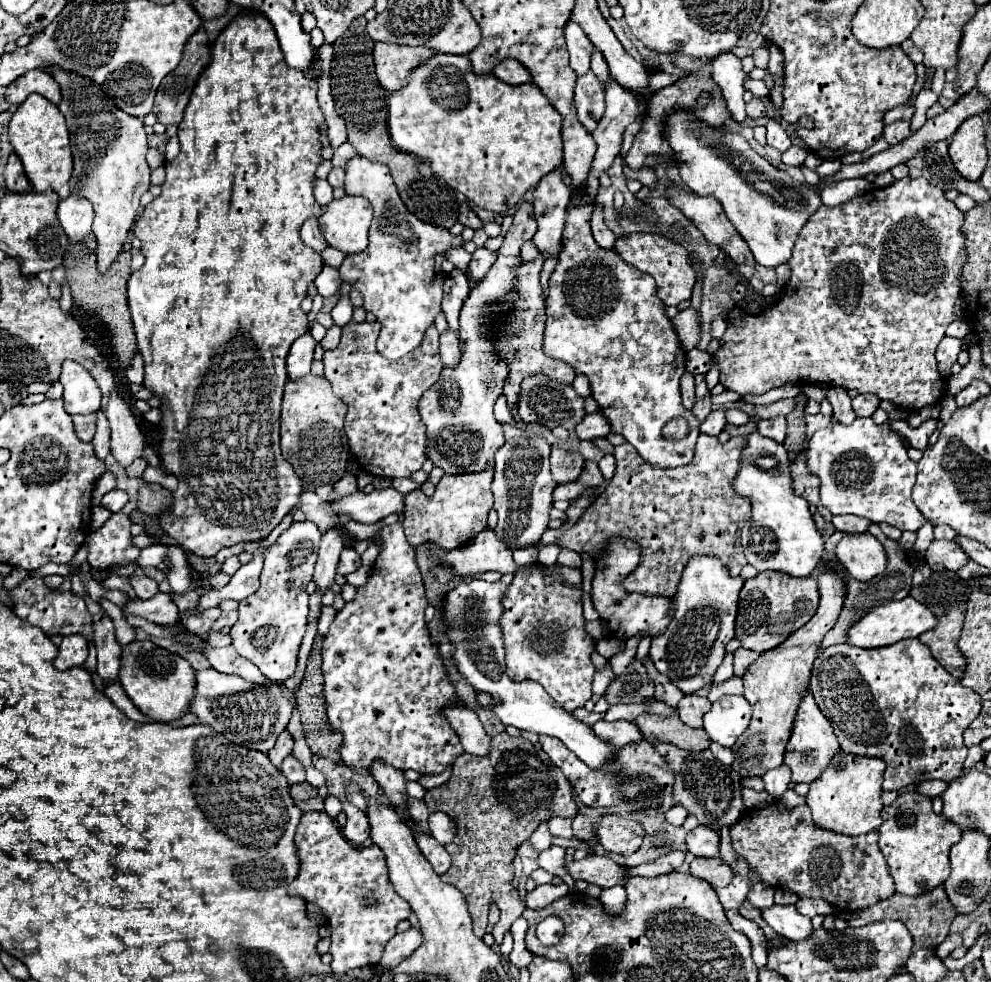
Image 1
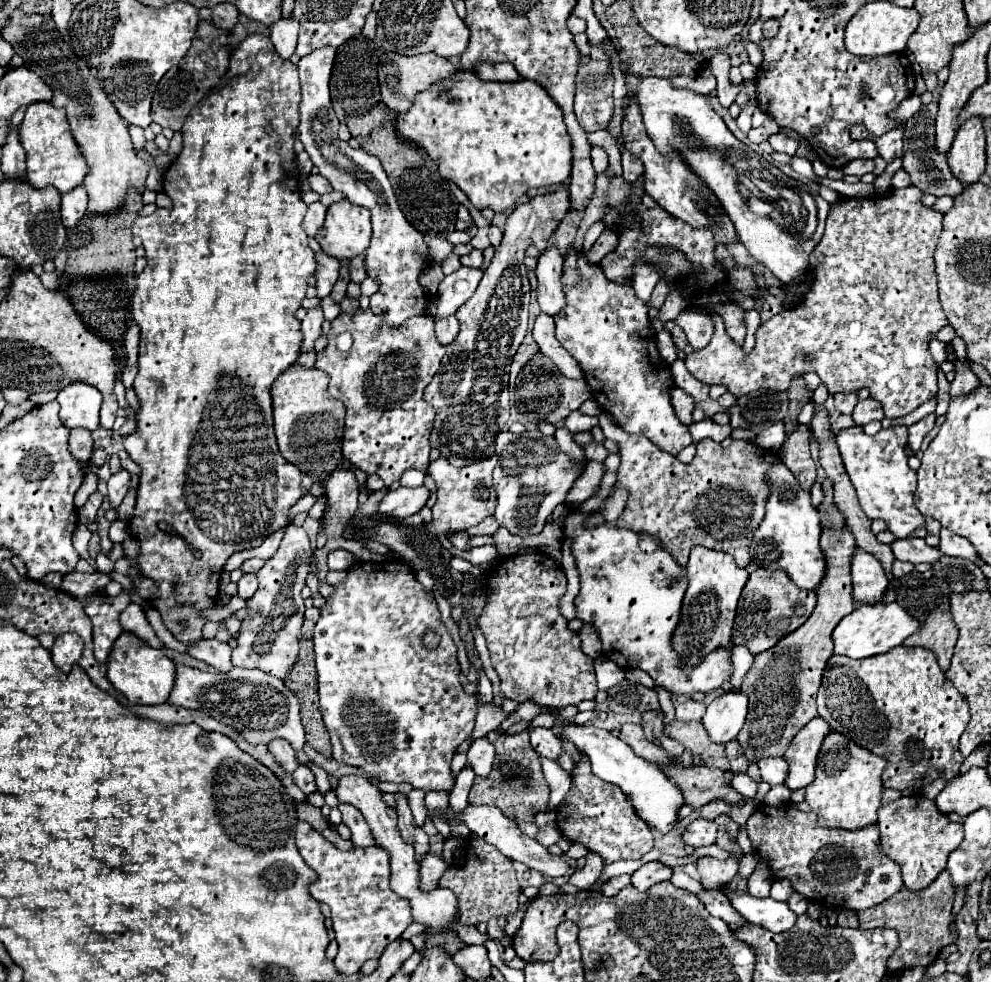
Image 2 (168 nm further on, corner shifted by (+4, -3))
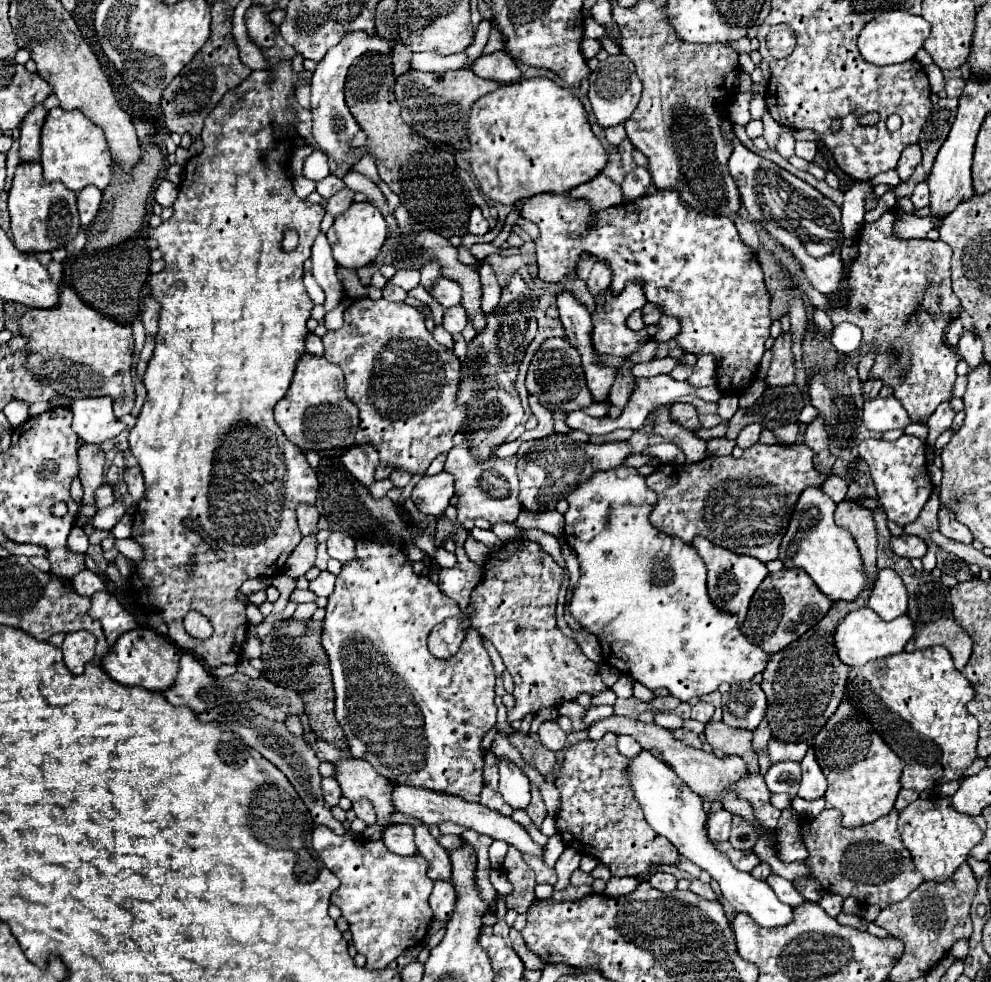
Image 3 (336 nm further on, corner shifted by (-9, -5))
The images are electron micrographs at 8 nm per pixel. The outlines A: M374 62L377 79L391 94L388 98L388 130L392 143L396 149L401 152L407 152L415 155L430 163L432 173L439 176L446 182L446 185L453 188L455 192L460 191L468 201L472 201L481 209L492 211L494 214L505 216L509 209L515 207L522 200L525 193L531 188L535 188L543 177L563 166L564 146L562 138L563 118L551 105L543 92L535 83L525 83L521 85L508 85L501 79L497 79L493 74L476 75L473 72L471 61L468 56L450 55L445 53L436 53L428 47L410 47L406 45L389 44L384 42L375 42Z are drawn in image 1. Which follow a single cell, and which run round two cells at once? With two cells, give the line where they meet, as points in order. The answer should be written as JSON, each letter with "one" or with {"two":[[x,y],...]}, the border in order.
{"A":{"two":[[436,54],[409,73],[407,83],[402,89],[390,92]]}}

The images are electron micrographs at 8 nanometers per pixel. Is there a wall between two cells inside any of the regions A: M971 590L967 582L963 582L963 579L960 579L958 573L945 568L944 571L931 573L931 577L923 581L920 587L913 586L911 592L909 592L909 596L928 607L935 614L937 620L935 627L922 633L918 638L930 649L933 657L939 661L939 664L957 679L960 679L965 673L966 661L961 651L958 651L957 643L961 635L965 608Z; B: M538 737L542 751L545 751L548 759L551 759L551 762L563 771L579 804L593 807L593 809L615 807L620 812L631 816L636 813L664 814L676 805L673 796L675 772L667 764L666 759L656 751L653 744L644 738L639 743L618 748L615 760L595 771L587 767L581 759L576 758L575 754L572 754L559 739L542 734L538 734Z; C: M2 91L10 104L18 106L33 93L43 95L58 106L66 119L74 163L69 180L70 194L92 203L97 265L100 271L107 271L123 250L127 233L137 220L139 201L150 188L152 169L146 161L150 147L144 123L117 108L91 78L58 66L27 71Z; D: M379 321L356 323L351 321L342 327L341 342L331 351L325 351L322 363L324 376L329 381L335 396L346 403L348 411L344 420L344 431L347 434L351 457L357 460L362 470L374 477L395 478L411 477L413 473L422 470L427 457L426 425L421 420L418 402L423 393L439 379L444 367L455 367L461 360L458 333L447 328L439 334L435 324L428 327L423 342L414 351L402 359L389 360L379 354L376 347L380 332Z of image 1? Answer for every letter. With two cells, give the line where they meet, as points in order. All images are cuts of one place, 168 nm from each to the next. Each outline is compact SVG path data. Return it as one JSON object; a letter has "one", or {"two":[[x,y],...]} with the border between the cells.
{"A":"one","B":"one","C":{"two":[[45,70],[59,87],[60,100],[57,103],[58,105]]},"D":{"two":[[440,334],[438,339],[439,357],[444,365]]}}

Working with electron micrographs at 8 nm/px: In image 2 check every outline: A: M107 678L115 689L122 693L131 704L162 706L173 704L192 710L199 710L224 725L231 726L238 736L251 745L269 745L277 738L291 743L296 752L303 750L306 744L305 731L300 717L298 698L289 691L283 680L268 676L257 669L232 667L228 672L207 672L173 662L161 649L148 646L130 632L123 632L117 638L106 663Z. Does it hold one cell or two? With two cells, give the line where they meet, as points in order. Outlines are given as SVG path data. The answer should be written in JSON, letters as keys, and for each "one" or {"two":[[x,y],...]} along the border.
{"A":{"two":[[176,664],[174,687],[169,694],[168,702]]}}

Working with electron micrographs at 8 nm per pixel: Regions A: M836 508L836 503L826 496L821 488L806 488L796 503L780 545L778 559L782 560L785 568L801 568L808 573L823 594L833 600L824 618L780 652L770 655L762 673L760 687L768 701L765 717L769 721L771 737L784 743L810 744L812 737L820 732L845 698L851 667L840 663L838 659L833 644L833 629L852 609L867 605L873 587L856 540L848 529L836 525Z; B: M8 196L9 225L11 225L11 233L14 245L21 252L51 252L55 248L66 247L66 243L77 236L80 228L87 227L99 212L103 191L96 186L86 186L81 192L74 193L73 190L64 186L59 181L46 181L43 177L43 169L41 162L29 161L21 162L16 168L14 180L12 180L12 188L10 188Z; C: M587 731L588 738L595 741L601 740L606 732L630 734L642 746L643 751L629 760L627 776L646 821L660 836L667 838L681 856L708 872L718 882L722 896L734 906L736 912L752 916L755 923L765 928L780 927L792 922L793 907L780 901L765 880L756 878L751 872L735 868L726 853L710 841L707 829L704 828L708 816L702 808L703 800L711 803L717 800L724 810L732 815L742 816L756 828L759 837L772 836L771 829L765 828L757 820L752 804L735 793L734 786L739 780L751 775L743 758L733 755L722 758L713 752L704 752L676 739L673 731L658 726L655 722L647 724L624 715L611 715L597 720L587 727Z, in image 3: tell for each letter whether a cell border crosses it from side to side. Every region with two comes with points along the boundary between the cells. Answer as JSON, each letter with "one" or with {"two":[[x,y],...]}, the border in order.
{"A":{"two":[[870,589],[864,589],[851,602],[845,600],[833,602]]},"B":{"two":[[77,193],[76,209],[81,226]]},"C":{"two":[[643,750],[646,749],[663,761],[703,799]]}}

